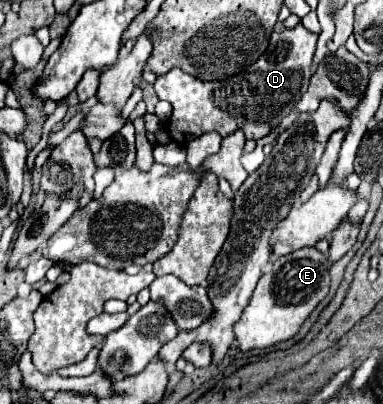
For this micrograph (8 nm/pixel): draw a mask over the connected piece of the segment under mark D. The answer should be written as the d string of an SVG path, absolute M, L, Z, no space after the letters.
M302 22L294 28L272 32L264 56L260 56L254 66L242 74L240 84L238 76L232 76L226 82L200 82L180 68L158 76L154 82L156 94L160 100L170 102L174 108L166 126L170 138L184 146L188 140L212 130L226 136L234 132L234 128L242 128L248 140L260 140L296 106L298 94L302 90L302 70L307 71L304 66L312 65L317 40L318 35L308 31Z

